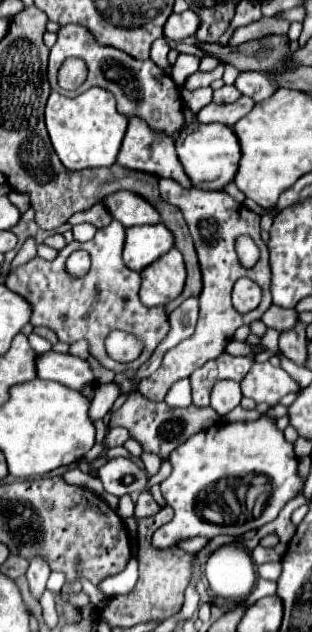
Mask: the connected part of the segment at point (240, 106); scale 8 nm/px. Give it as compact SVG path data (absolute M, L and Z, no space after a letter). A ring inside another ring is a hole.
M240 97L236 103L228 103L228 105L210 103L198 111L196 121L202 121L202 123L212 121L212 123L222 123L222 125L234 127L236 121L240 117L244 117L246 113L250 113L252 107L254 107L254 101L250 97Z

